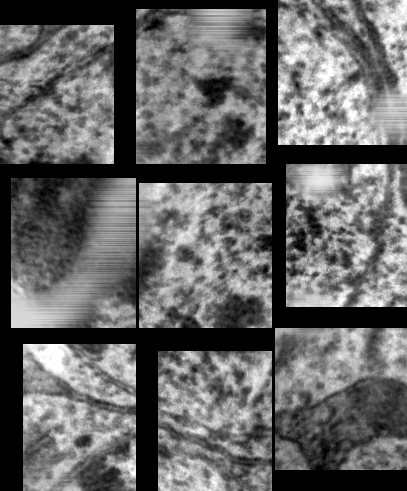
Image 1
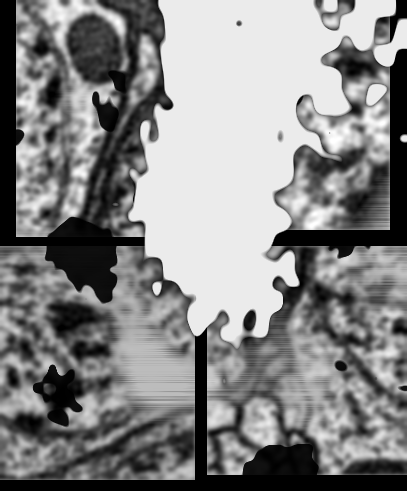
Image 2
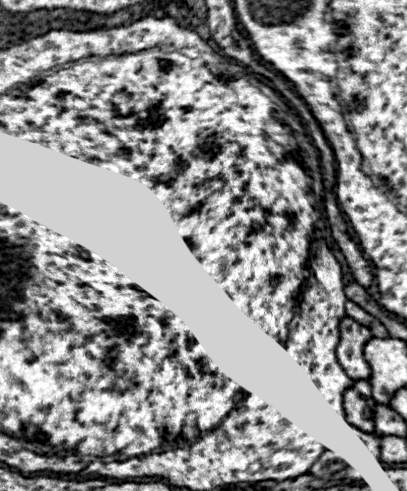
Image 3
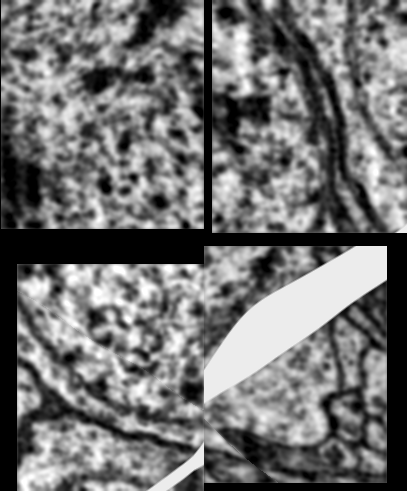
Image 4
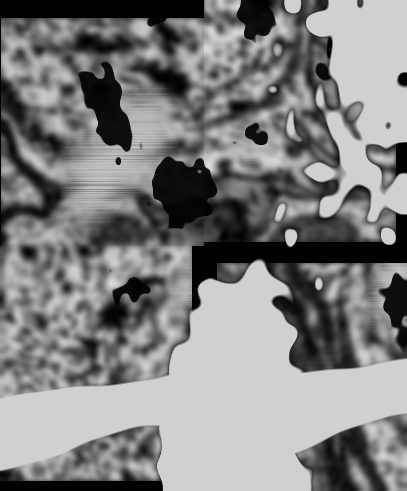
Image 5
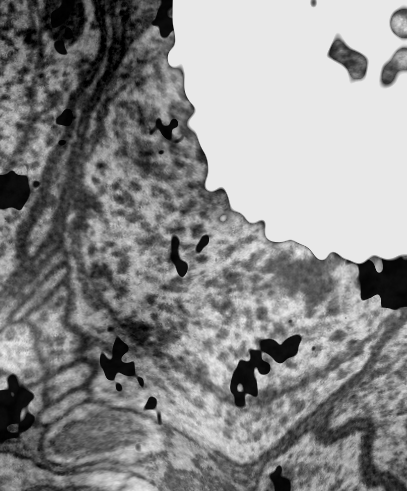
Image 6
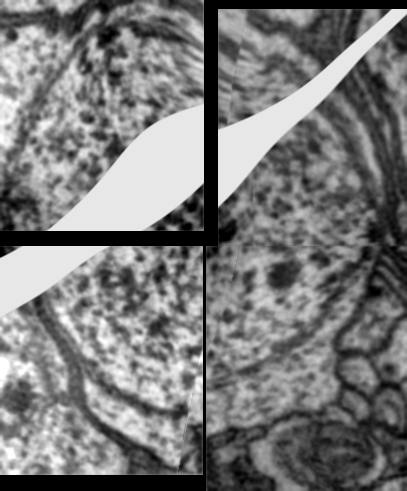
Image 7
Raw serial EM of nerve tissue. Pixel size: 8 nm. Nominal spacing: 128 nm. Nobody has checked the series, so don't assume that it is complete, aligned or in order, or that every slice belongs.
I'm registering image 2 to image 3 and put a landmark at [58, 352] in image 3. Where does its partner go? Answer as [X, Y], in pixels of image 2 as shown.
[156, 319]

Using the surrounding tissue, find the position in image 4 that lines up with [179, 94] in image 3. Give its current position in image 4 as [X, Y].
[187, 20]

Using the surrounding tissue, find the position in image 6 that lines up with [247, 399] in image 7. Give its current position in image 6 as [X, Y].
[199, 400]

